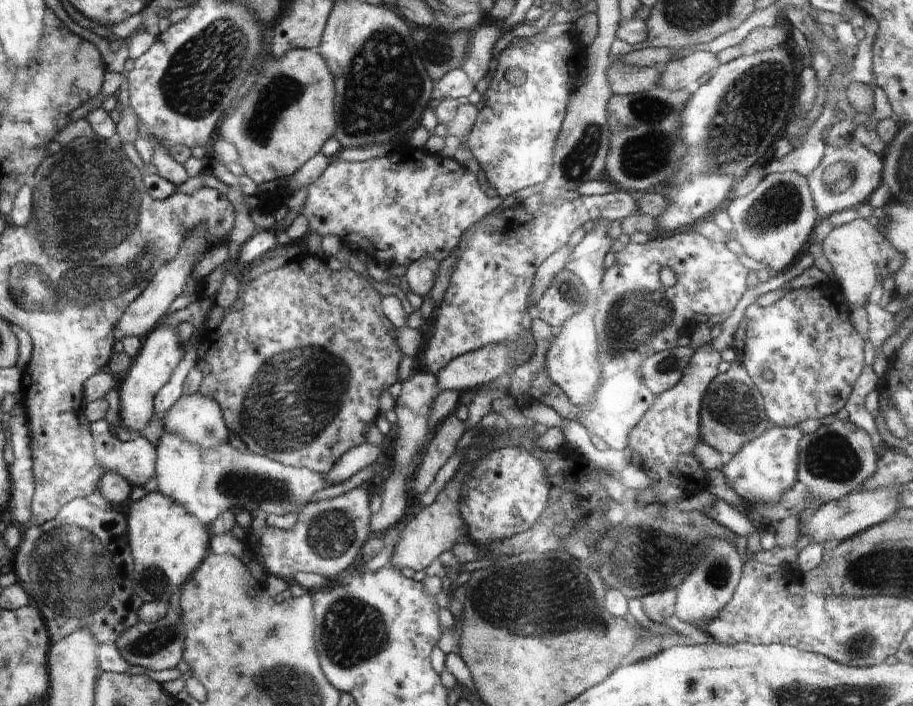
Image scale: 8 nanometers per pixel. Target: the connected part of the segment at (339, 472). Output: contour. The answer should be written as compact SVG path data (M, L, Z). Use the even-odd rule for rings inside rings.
M362 442L354 448L350 448L346 454L342 454L342 458L338 459L336 466L328 474L325 474L324 478L326 478L326 482L330 482L330 485L344 482L360 470L364 470L366 466L374 464L378 456L380 456L378 446Z

